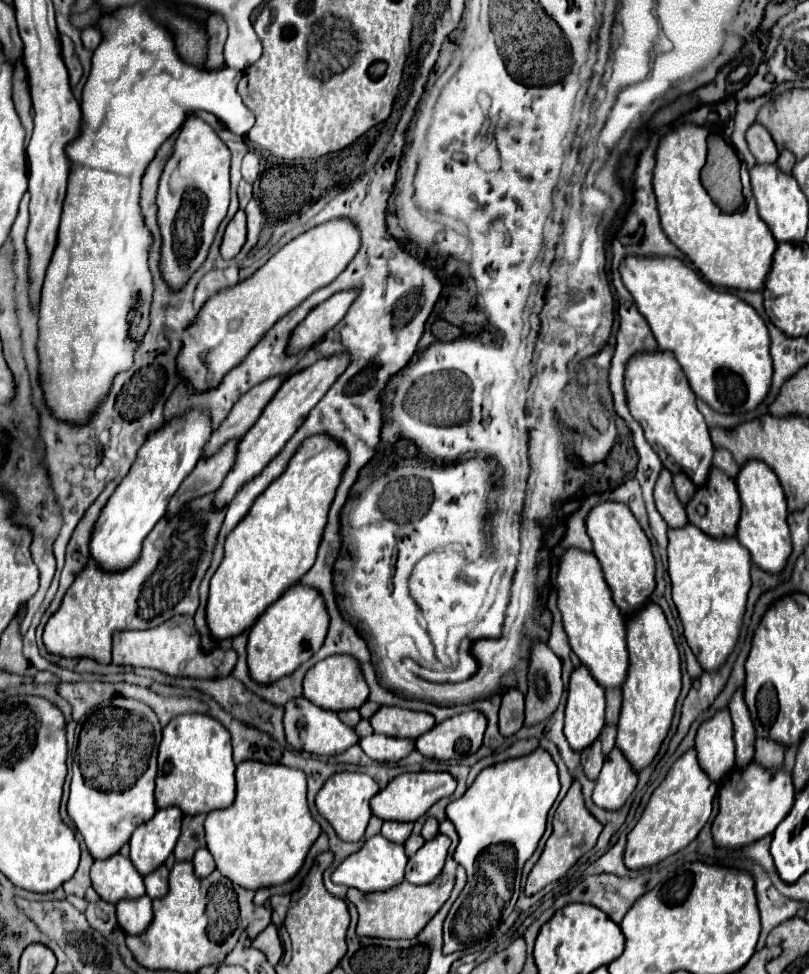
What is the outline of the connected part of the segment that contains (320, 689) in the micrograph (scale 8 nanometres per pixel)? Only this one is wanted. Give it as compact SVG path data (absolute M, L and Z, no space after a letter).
M332 656L326 660L320 660L304 680L304 694L306 700L316 704L318 708L330 710L330 712L342 712L350 708L360 708L368 698L368 688L364 682L362 672L358 672L358 664L354 660L346 660L346 656Z

